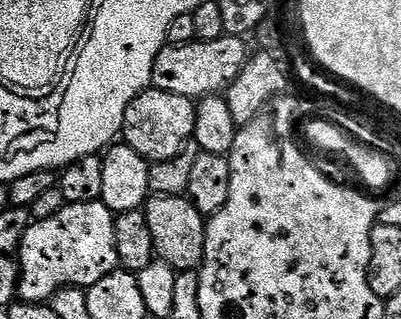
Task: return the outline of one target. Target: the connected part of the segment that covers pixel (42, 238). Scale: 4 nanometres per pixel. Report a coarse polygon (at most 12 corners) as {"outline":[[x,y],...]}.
{"outline":[[104,202],[33,221],[21,302],[47,303],[120,266]]}

